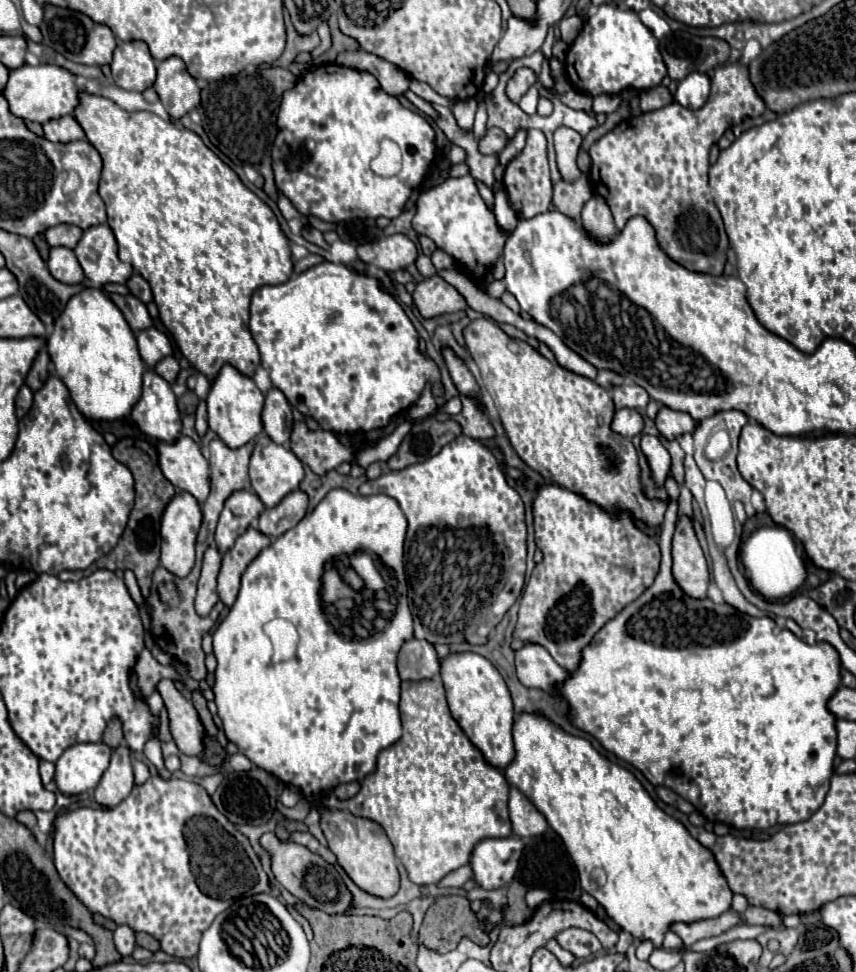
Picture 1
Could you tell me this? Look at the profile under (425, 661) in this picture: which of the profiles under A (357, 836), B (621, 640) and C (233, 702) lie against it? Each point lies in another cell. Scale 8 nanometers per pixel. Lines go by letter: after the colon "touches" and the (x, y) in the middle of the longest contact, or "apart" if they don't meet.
A: apart
B: apart
C: touches (397, 658)

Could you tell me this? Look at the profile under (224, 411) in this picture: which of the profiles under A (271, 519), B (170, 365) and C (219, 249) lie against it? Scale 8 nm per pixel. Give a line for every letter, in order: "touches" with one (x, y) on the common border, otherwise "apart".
A: apart
B: apart
C: touches (234, 368)

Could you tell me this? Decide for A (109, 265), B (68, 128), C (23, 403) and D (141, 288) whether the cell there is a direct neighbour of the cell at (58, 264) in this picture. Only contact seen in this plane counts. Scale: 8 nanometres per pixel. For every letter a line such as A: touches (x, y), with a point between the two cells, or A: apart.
A: touches (79, 264)
B: apart
C: apart
D: apart

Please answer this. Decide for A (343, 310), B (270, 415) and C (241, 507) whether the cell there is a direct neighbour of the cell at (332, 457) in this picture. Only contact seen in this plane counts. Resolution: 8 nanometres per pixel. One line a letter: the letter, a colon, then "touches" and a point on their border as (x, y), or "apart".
A: touches (326, 429)
B: touches (290, 433)
C: apart

